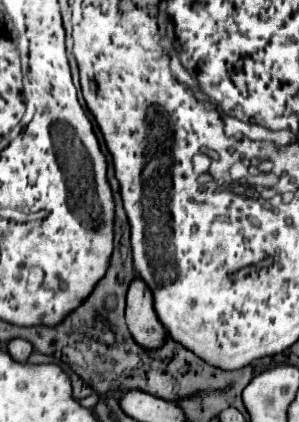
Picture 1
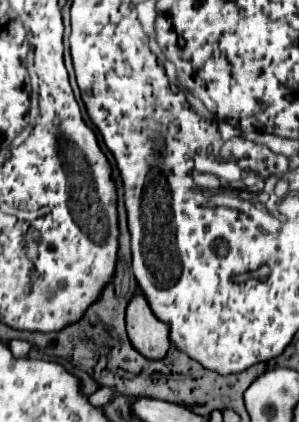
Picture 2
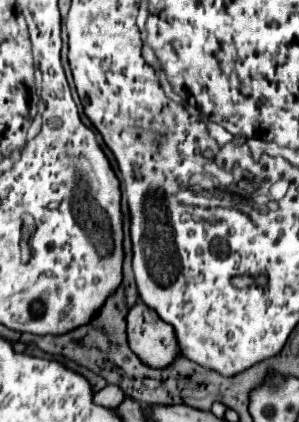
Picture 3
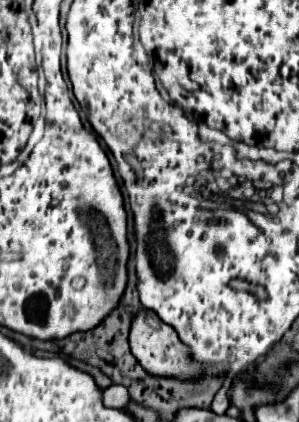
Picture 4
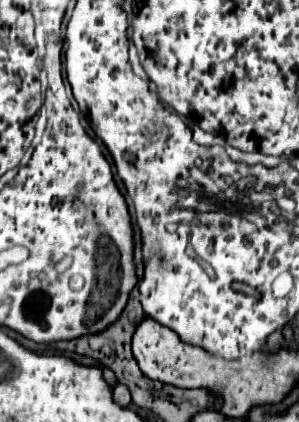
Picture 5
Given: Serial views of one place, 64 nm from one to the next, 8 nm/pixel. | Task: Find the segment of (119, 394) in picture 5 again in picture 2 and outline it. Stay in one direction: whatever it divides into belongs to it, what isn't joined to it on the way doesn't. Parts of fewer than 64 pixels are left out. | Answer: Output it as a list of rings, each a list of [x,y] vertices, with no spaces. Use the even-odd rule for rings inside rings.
[[[98,388],[90,398],[88,398],[88,402],[92,404],[92,406],[104,406],[104,404],[108,404],[112,400],[112,390],[108,390],[108,388]]]

